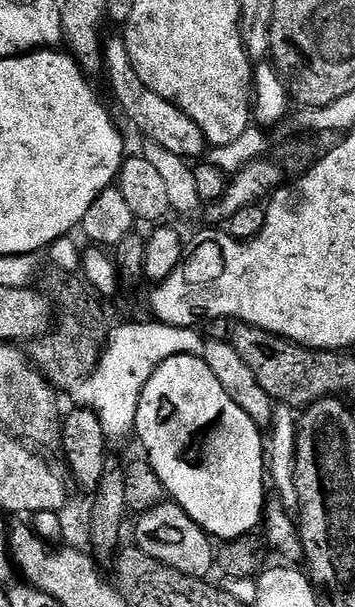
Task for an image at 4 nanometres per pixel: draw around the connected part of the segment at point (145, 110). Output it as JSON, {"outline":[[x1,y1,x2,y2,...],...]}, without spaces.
{"outline":[[122,36,108,40,103,46,103,69,107,73,107,81,111,84,111,93,115,96,117,104,123,108,123,113,147,136,146,140,152,145,161,147,173,155,184,159,191,157,202,158,208,143,203,138,203,132,187,115,182,113,176,105,163,101,161,95,157,95,141,79,131,67,127,44]]}

